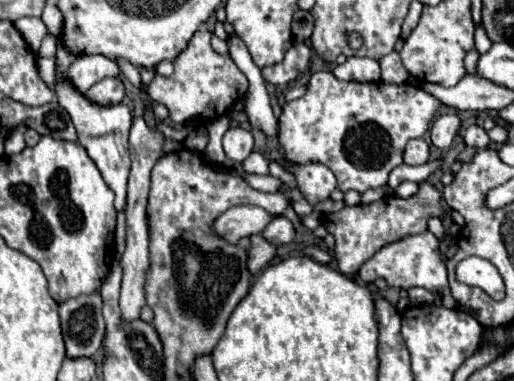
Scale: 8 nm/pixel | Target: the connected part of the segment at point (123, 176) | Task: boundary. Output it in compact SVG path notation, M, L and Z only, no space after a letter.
M58 36L56 38L56 86L54 86L54 92L58 96L58 104L70 114L70 118L76 126L76 132L78 132L78 142L86 148L88 156L98 166L106 184L114 190L116 210L122 210L126 206L126 180L128 180L128 172L130 172L128 130L130 130L130 124L132 124L132 114L130 114L130 108L122 102L102 106L102 104L92 102L82 92L78 92L72 86L72 82L66 78L66 72L68 72L68 68L74 60L76 60L76 54L66 50L64 44L62 44L62 38Z

